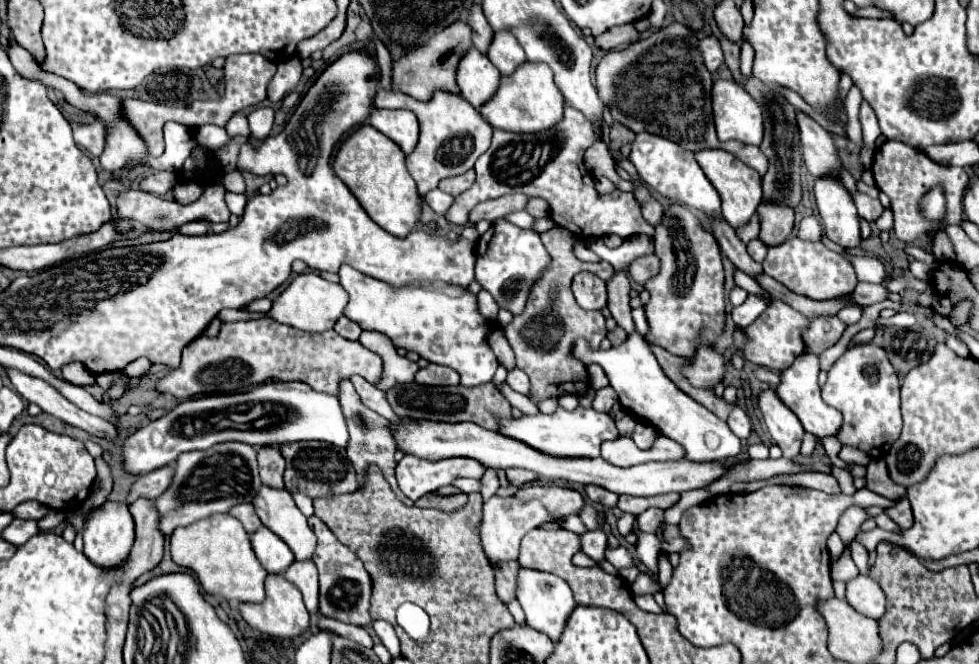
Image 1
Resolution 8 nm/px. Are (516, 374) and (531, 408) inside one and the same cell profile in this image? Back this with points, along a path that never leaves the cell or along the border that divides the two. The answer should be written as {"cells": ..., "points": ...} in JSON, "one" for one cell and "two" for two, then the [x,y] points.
{"cells":"two","points":[[506,382],[509,384],[509,387],[513,389],[513,391],[517,391],[517,393],[521,393],[521,395],[525,395],[530,398]]}

